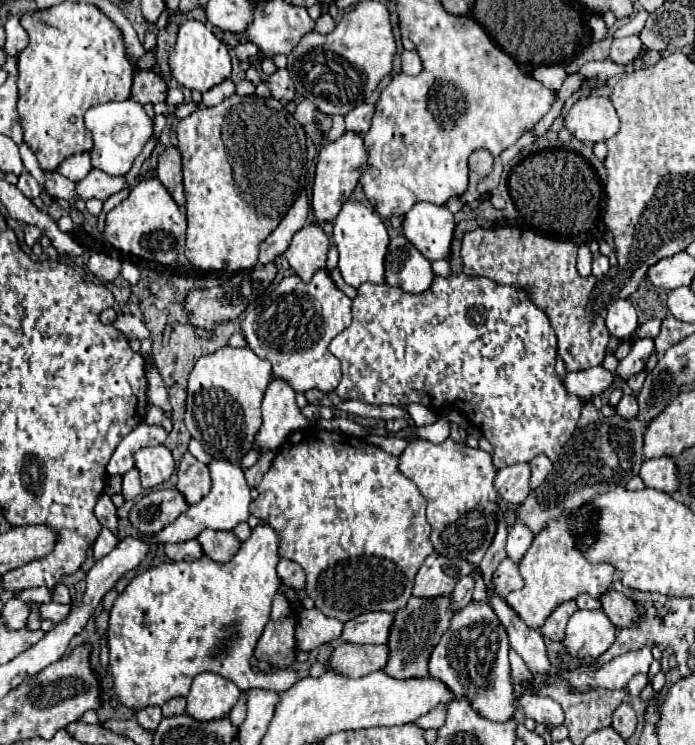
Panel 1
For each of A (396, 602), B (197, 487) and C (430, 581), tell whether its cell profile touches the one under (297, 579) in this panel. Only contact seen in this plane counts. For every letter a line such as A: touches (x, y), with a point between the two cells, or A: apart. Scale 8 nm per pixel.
A: touches (300, 566)
B: apart
C: apart

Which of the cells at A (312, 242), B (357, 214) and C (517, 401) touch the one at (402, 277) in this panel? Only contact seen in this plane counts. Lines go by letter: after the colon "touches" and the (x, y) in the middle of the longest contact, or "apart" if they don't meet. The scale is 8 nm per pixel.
A: apart
B: touches (384, 260)
C: touches (407, 291)

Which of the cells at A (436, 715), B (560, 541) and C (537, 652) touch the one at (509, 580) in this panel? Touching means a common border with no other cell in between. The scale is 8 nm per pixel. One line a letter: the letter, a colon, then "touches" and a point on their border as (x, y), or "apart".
A: apart
B: touches (523, 581)
C: touches (499, 594)

